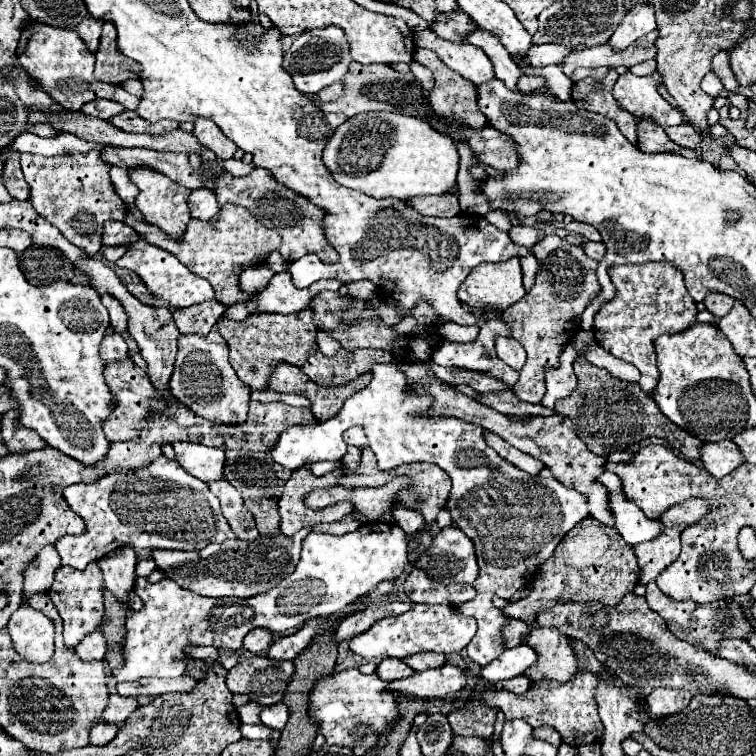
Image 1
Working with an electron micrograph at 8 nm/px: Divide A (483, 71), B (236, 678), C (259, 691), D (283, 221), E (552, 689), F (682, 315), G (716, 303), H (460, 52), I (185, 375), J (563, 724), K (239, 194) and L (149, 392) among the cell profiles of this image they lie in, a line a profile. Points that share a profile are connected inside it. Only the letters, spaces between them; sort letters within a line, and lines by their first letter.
A H
B C
D K
E J
F
G
I
L

